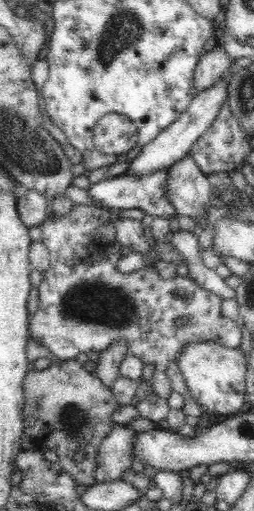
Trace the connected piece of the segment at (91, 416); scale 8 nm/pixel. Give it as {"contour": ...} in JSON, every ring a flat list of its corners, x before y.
{"contour":[[74,358,53,360,47,369,29,370,23,382,23,393,24,434,31,439,34,449,54,451,58,457,58,464,75,478,78,485,93,485,99,463,99,447,116,425,113,415,121,405,119,400,115,400,113,392,103,385,94,372,85,370,83,364]]}

